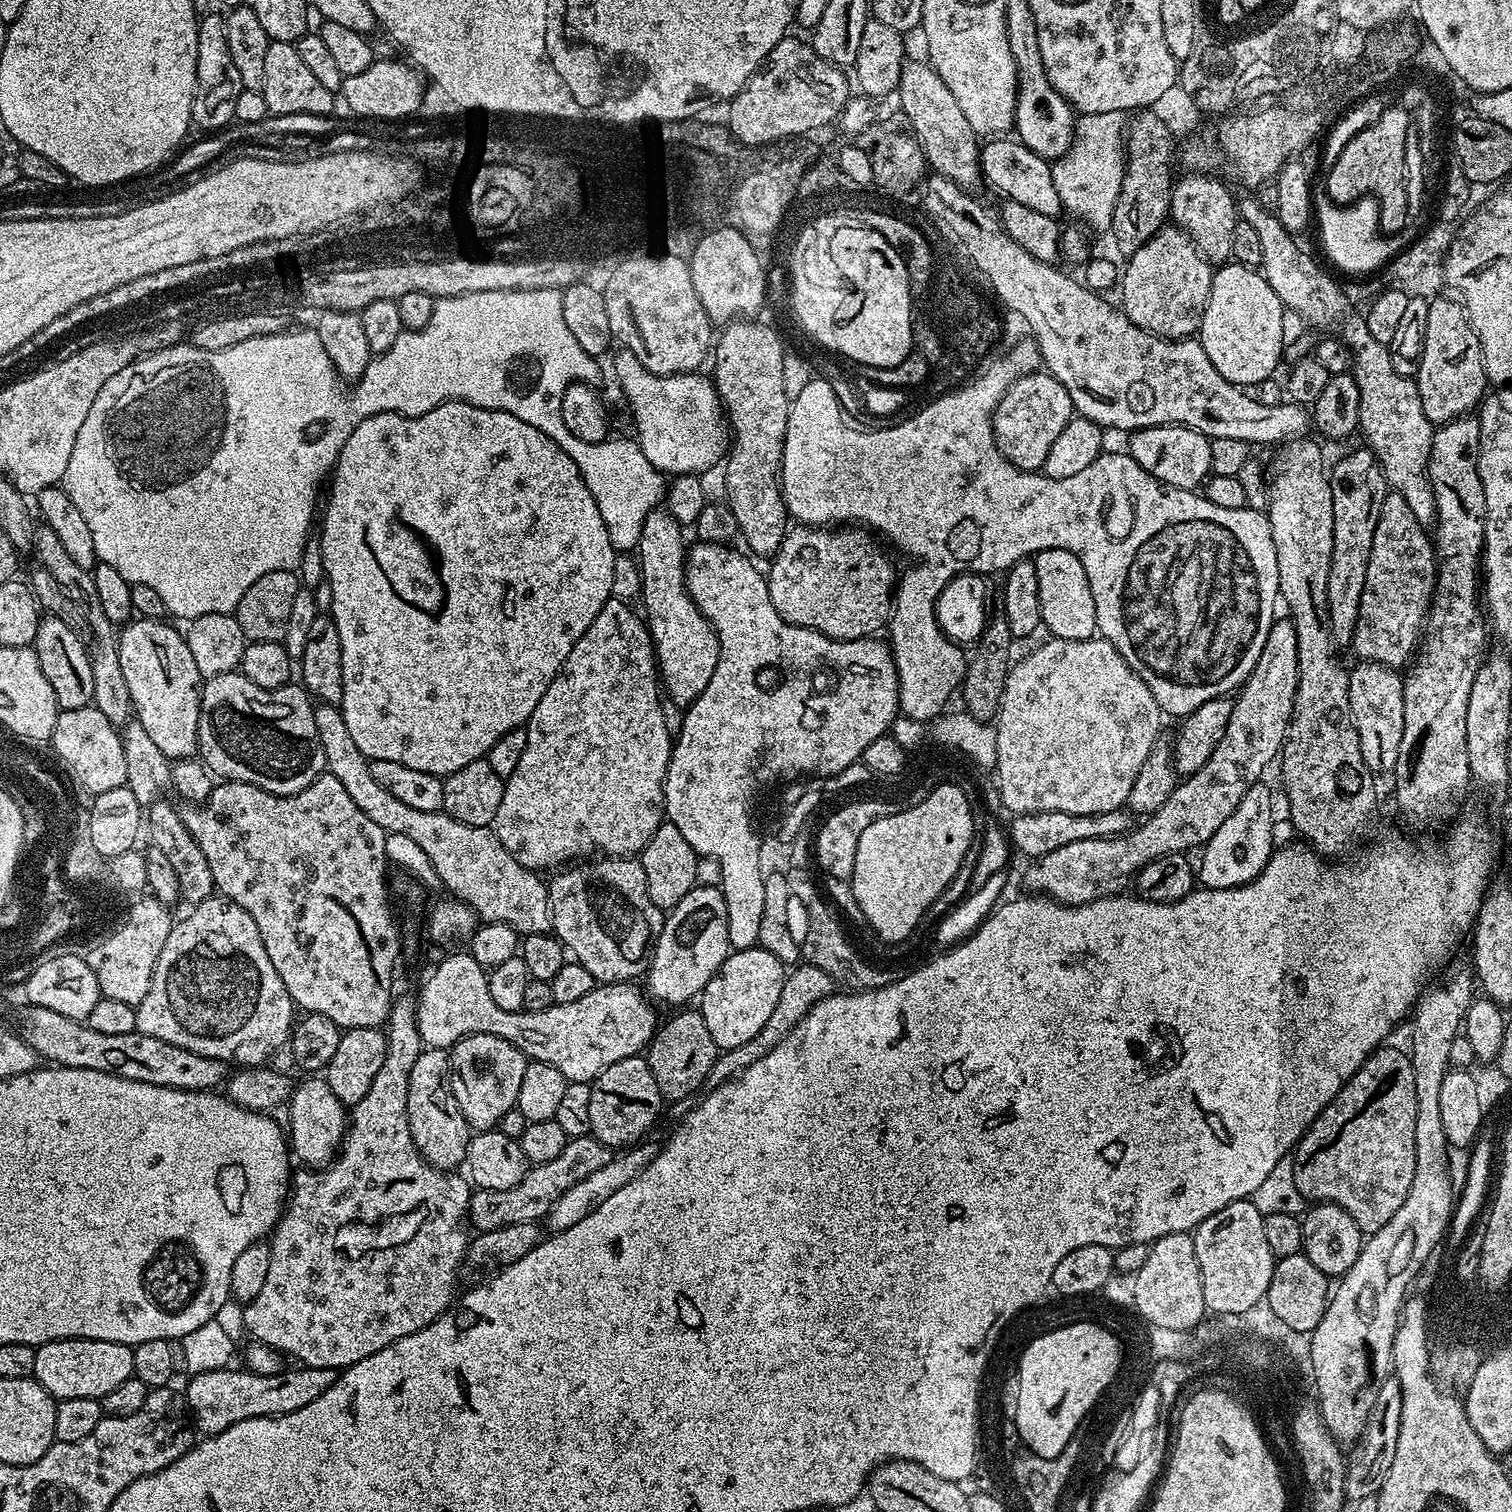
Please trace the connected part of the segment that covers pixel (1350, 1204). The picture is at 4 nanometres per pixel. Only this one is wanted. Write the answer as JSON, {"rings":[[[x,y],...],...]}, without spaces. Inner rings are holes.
{"rings":[[[1381,1046],[1366,1058],[1363,1066],[1338,1090],[1331,1104],[1309,1126],[1294,1149],[1294,1183],[1302,1190],[1305,1201],[1337,1204],[1354,1218],[1361,1233],[1382,1230],[1394,1213],[1406,1202],[1410,1182],[1414,1182],[1414,1118],[1418,1098],[1414,1094],[1412,1057],[1400,1048]]]}

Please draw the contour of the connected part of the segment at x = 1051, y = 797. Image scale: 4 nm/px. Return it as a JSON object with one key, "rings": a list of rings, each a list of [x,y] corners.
{"rings":[[[1048,638],[1045,644],[1040,644],[1025,660],[1017,659],[1008,670],[1008,676],[1005,679],[1004,693],[1001,696],[1001,704],[999,715],[994,720],[994,727],[997,732],[997,762],[994,767],[996,774],[995,787],[999,791],[1001,805],[1006,809],[1009,808],[1009,813],[1023,814],[1025,812],[1049,812],[1050,810],[1058,810],[1062,814],[1106,814],[1106,810],[1114,810],[1115,808],[1124,808],[1128,803],[1128,795],[1130,794],[1130,786],[1134,786],[1134,778],[1138,778],[1138,770],[1142,770],[1142,762],[1146,762],[1146,754],[1150,754],[1150,750],[1154,746],[1156,740],[1161,739],[1160,719],[1162,713],[1158,702],[1154,698],[1154,694],[1150,694],[1150,686],[1146,686],[1146,682],[1142,682],[1142,678],[1138,678],[1138,674],[1134,674],[1134,670],[1130,670],[1130,666],[1122,658],[1122,654],[1118,654],[1118,650],[1114,650],[1112,643],[1103,638],[1093,638],[1091,640],[1057,640]]]}

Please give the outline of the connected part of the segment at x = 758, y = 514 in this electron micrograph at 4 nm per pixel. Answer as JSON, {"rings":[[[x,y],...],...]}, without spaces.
{"rings":[[[741,318],[729,323],[721,331],[725,331],[721,336],[719,333],[714,344],[716,365],[710,376],[730,429],[730,447],[723,465],[724,500],[736,519],[739,539],[748,543],[747,551],[753,557],[771,558],[784,541],[784,533],[790,524],[780,489],[790,397],[782,382],[784,344],[774,329],[756,322],[752,318]]]}

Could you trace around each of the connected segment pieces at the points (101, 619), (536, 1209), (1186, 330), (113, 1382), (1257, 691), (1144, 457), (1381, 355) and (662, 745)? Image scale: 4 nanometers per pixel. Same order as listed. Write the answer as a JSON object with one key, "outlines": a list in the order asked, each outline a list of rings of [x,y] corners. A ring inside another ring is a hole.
{"outlines":[[[[47,526],[37,527],[34,556],[40,559],[37,560],[39,567],[50,570],[50,574],[54,574],[56,581],[62,585],[62,590],[66,590],[66,594],[70,594],[70,599],[80,607],[82,614],[86,614],[86,622],[90,622],[92,645],[88,653],[88,661],[90,670],[94,670],[92,704],[98,710],[102,710],[102,714],[106,714],[106,718],[110,718],[112,724],[117,726],[127,724],[133,715],[132,699],[130,690],[126,690],[126,678],[122,675],[122,662],[118,658],[118,646],[120,645],[118,628],[117,625],[110,622],[110,618],[106,618],[106,613],[102,611],[102,602],[98,599],[98,586],[94,586],[91,571],[78,566],[78,562],[70,559],[70,554],[62,547],[58,534],[54,534],[54,530],[50,530]]],[[[591,1134],[571,1137],[558,1158],[551,1159],[550,1162],[531,1165],[526,1178],[522,1178],[518,1186],[510,1186],[510,1190],[476,1188],[468,1207],[468,1220],[471,1227],[473,1229],[476,1227],[475,1231],[481,1233],[502,1230],[502,1226],[514,1226],[518,1222],[543,1221],[547,1217],[550,1206],[554,1206],[554,1202],[558,1202],[558,1198],[566,1194],[570,1186],[602,1170],[602,1166],[606,1166],[606,1162],[610,1162],[613,1155],[613,1149],[607,1148],[601,1140]]],[[[1175,226],[1161,228],[1160,232],[1146,241],[1133,256],[1127,257],[1125,264],[1118,288],[1124,291],[1122,311],[1130,318],[1130,322],[1134,322],[1134,326],[1155,336],[1165,336],[1167,340],[1183,340],[1195,337],[1199,333],[1202,314],[1210,298],[1214,268],[1204,259],[1204,255],[1196,249],[1196,243],[1182,229]]],[[[55,1340],[36,1348],[34,1378],[56,1400],[99,1398],[134,1375],[132,1348],[101,1340]]],[[[1277,619],[1270,626],[1270,634],[1266,634],[1266,646],[1262,646],[1262,654],[1239,689],[1238,695],[1232,700],[1230,722],[1226,722],[1226,734],[1222,734],[1222,742],[1214,746],[1214,754],[1192,776],[1183,777],[1176,789],[1158,806],[1158,810],[1147,818],[1128,829],[1120,836],[1106,838],[1086,838],[1082,842],[1070,842],[1059,850],[1050,850],[1050,854],[1033,859],[1032,864],[1024,872],[1024,884],[1032,894],[1043,894],[1060,904],[1088,904],[1099,896],[1114,896],[1125,891],[1120,879],[1123,876],[1135,877],[1141,868],[1145,868],[1152,860],[1171,852],[1191,853],[1191,848],[1199,849],[1238,810],[1238,802],[1242,802],[1246,790],[1250,786],[1261,783],[1265,779],[1264,771],[1273,767],[1274,761],[1281,755],[1284,740],[1288,737],[1288,725],[1292,722],[1292,711],[1298,690],[1298,634],[1294,630],[1291,619]]],[[[1163,424],[1153,428],[1138,428],[1127,437],[1126,451],[1155,480],[1175,488],[1199,489],[1211,471],[1211,439],[1198,430],[1184,428],[1180,424]]],[[[1241,195],[1238,216],[1258,235],[1258,242],[1262,244],[1260,271],[1284,303],[1285,309],[1289,313],[1308,316],[1309,322],[1316,328],[1336,328],[1340,324],[1338,336],[1351,352],[1350,375],[1358,382],[1359,431],[1364,432],[1368,439],[1365,440],[1367,447],[1378,458],[1384,476],[1388,479],[1389,489],[1406,498],[1406,506],[1414,510],[1420,524],[1435,525],[1436,503],[1428,477],[1434,426],[1422,410],[1422,398],[1416,389],[1415,379],[1394,370],[1387,344],[1377,342],[1370,335],[1370,326],[1366,326],[1363,315],[1348,316],[1352,308],[1348,305],[1348,296],[1343,288],[1314,257],[1301,250],[1295,242],[1297,239],[1282,226],[1273,211],[1265,209],[1255,195]]],[[[613,598],[598,610],[598,618],[590,622],[590,630],[574,642],[574,650],[566,658],[566,662],[558,670],[558,674],[546,686],[546,694],[534,706],[534,714],[530,714],[527,722],[526,751],[518,761],[518,770],[510,774],[504,781],[502,802],[498,806],[498,814],[491,827],[496,837],[514,854],[514,858],[522,866],[533,870],[540,868],[559,869],[569,862],[591,857],[593,854],[603,854],[608,858],[632,858],[643,852],[646,842],[654,838],[654,830],[665,819],[664,815],[664,779],[670,766],[674,738],[666,730],[666,718],[662,714],[662,688],[658,683],[658,665],[656,653],[652,646],[652,636],[648,632],[647,623],[639,611],[631,608],[629,601],[624,598]]]]}

